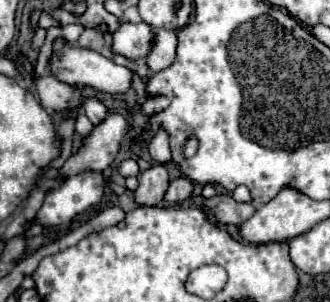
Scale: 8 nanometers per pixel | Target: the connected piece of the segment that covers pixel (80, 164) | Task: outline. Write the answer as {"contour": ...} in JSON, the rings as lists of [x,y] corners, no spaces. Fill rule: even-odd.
{"contour":[[[108,114],[98,126],[94,126],[80,150],[66,160],[60,174],[74,176],[84,170],[102,172],[108,168],[114,162],[124,136],[128,134],[128,128],[128,120],[122,114]]]}

